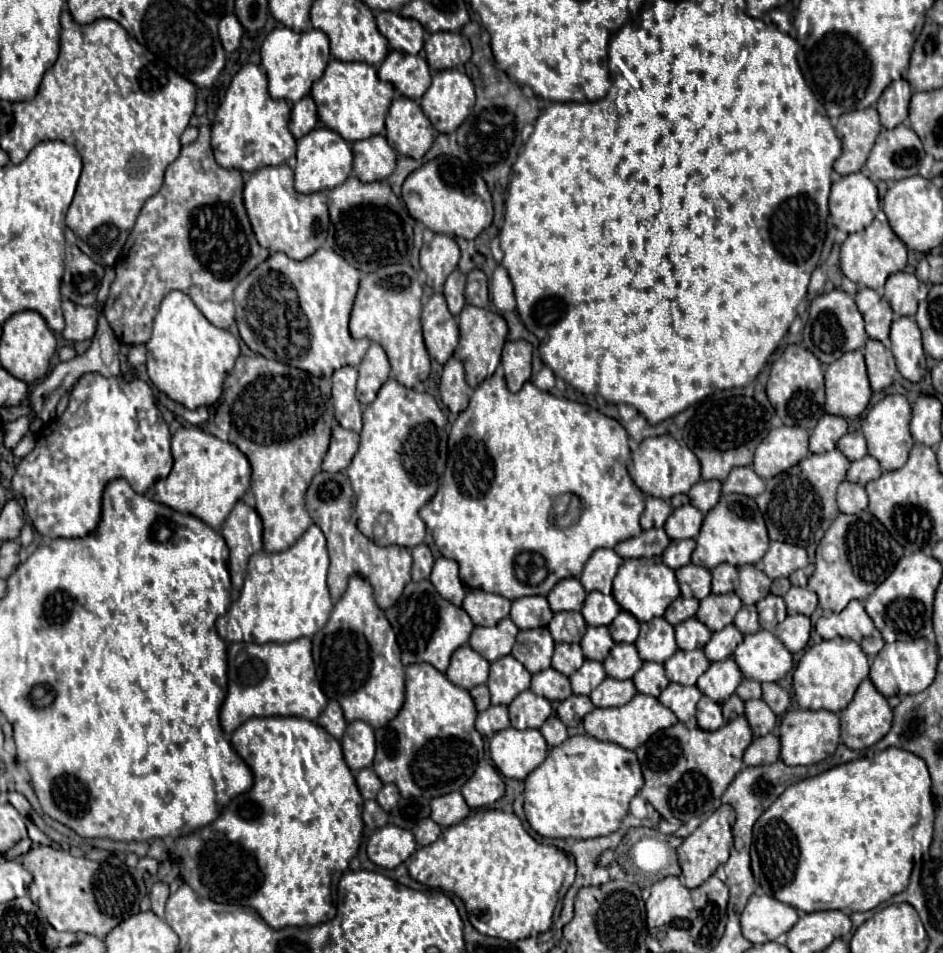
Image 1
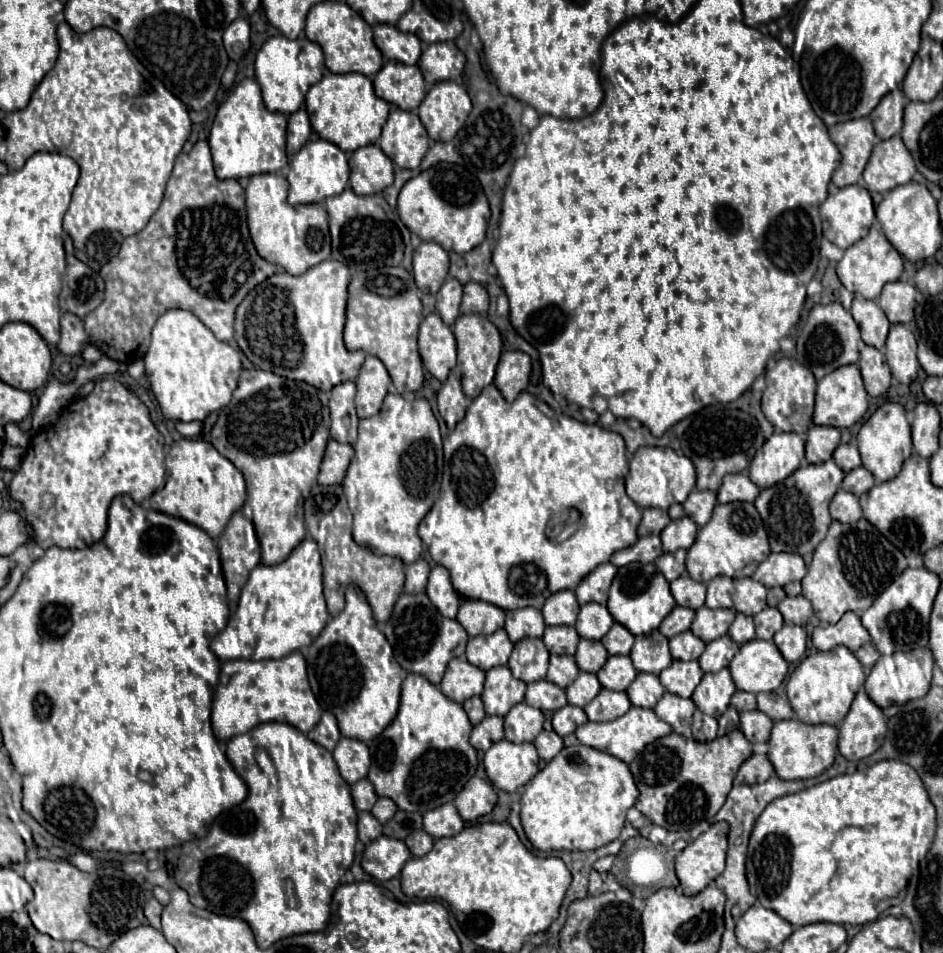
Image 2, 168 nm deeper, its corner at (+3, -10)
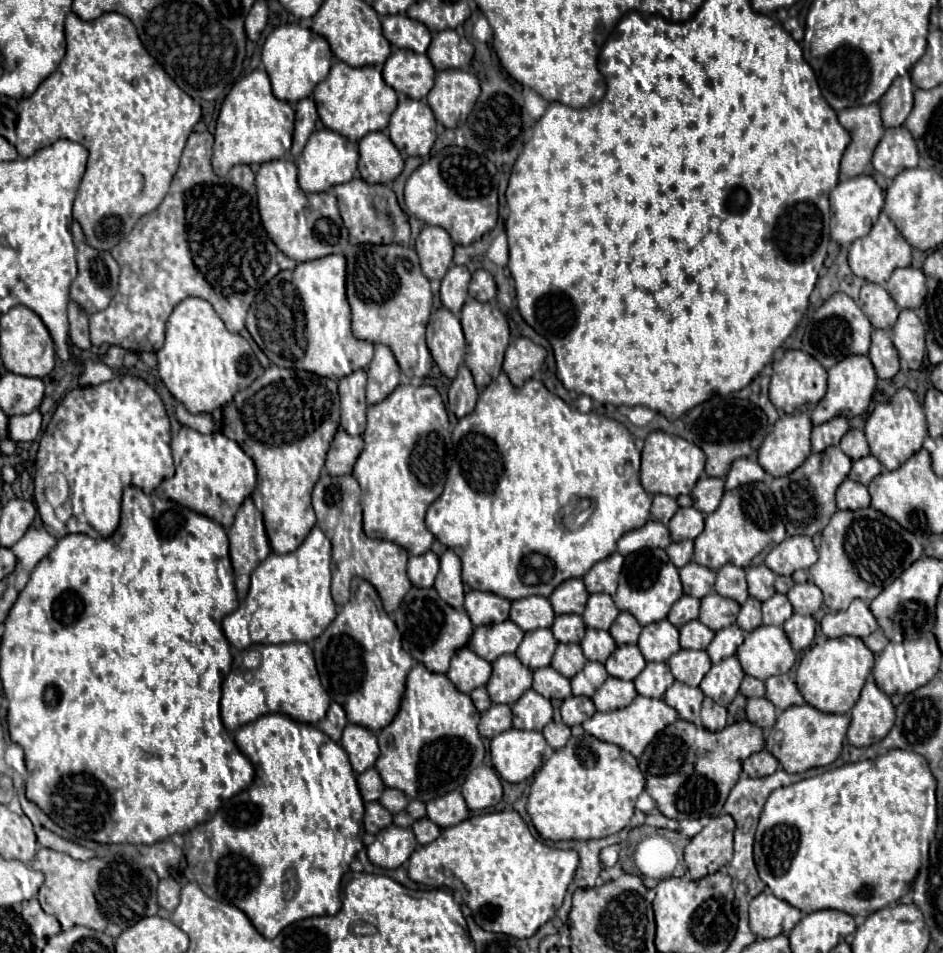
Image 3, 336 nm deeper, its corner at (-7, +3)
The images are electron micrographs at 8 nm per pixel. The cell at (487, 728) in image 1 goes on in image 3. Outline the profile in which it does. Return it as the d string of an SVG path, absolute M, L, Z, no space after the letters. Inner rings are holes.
M493 704L487 712L481 714L481 722L479 722L479 734L483 738L495 738L497 734L501 734L503 730L511 728L511 708L505 704Z

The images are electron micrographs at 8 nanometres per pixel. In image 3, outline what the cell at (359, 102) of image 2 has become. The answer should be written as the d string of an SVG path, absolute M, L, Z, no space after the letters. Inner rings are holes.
M335 62L331 66L329 76L323 82L319 82L319 86L315 86L313 98L321 122L329 130L343 134L351 142L361 140L369 132L385 130L397 106L395 90L391 90L391 86L383 82L383 76L375 66L351 68L345 62Z

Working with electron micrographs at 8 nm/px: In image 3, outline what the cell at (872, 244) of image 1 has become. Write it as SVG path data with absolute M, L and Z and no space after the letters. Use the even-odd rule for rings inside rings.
M883 212L879 216L879 220L873 224L871 232L865 238L855 240L851 244L851 250L849 250L849 266L851 266L853 274L859 276L859 278L865 278L867 282L875 282L875 284L887 282L887 278L891 276L891 272L895 268L909 266L909 264L911 264L911 246L897 232L893 222Z

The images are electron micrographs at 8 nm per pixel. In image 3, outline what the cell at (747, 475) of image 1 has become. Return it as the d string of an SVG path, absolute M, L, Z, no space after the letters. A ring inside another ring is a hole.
M737 458L731 464L731 470L725 478L725 490L733 490L735 486L747 484L747 482L759 482L765 478L765 470L749 458Z

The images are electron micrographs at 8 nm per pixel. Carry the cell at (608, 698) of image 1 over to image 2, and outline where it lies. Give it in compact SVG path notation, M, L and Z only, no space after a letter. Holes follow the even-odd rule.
M601 689L601 693L585 705L585 713L589 721L609 721L625 715L629 711L631 703L627 693L617 693L611 689Z

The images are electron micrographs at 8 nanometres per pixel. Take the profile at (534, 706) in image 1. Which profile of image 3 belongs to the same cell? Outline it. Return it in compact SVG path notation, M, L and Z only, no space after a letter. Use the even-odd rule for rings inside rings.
M527 690L513 706L513 728L517 730L543 730L551 718L551 702L535 690Z

